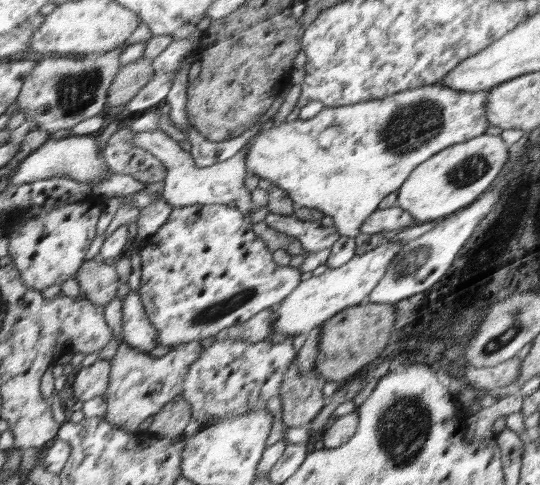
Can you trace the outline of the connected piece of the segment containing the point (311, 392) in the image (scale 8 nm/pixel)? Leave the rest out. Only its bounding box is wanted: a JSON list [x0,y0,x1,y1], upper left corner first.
[279,362,325,427]

